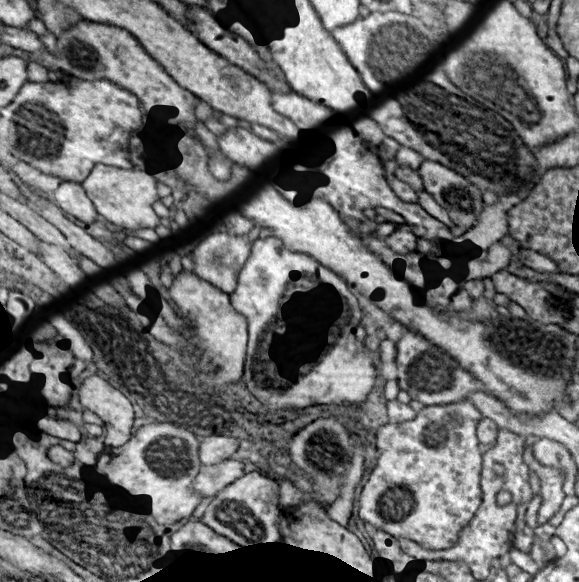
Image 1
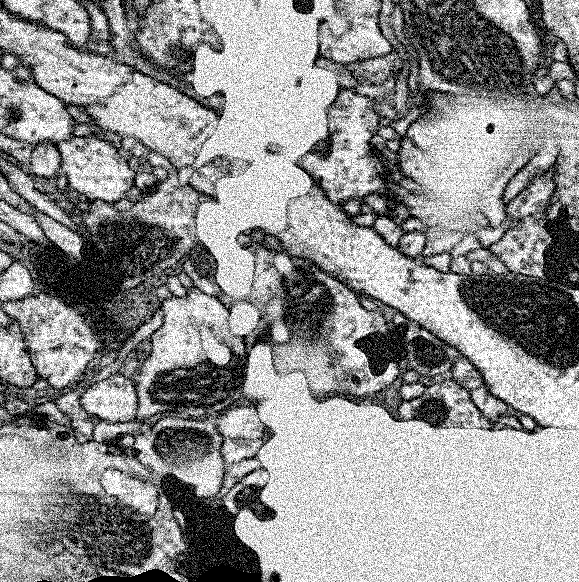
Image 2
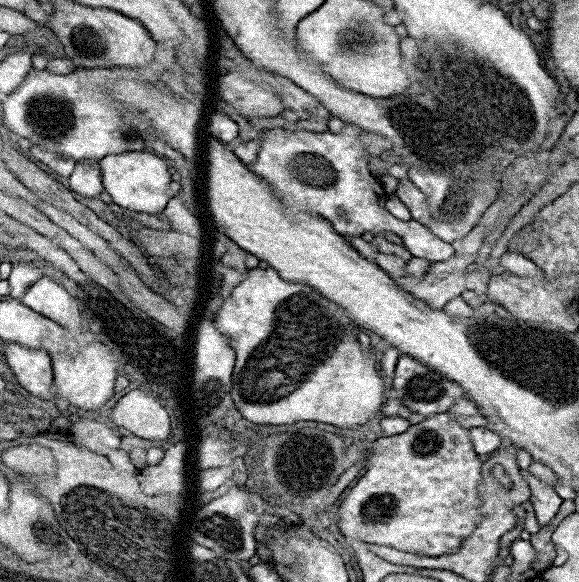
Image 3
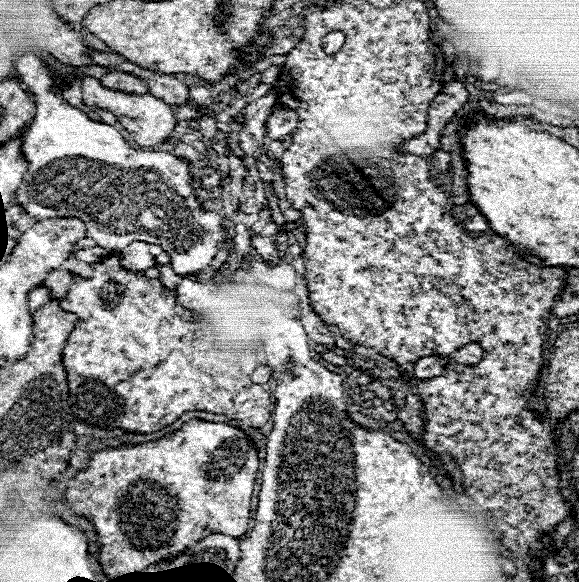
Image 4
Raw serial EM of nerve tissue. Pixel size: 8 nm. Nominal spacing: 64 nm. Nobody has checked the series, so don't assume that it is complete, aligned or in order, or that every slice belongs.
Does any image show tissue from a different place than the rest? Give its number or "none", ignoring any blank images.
4

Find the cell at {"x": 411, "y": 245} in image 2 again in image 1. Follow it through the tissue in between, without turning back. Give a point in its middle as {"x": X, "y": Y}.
{"x": 429, "y": 249}

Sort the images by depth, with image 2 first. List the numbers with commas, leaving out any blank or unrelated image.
2, 3, 1

